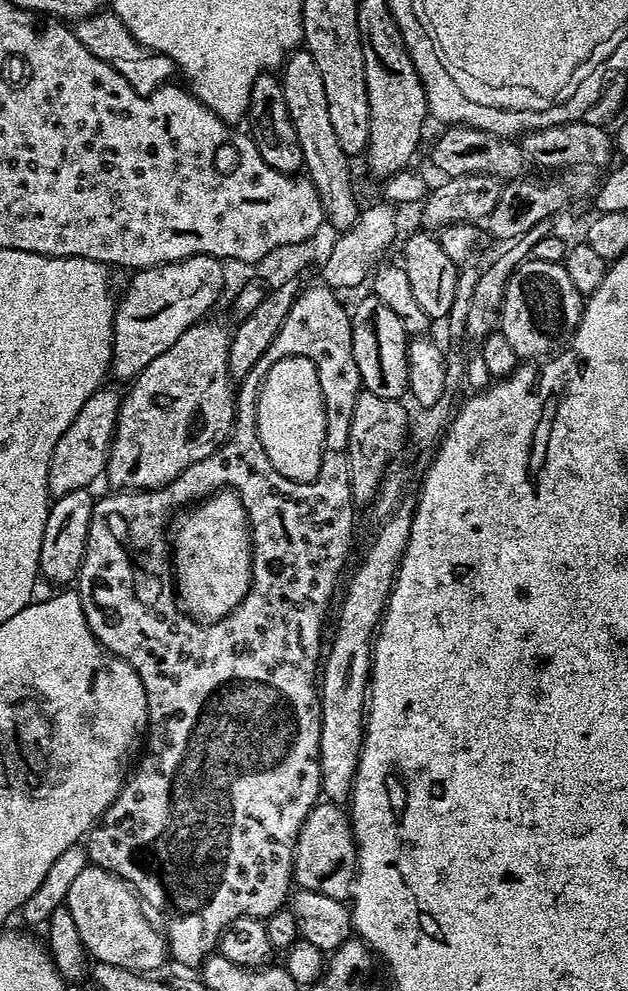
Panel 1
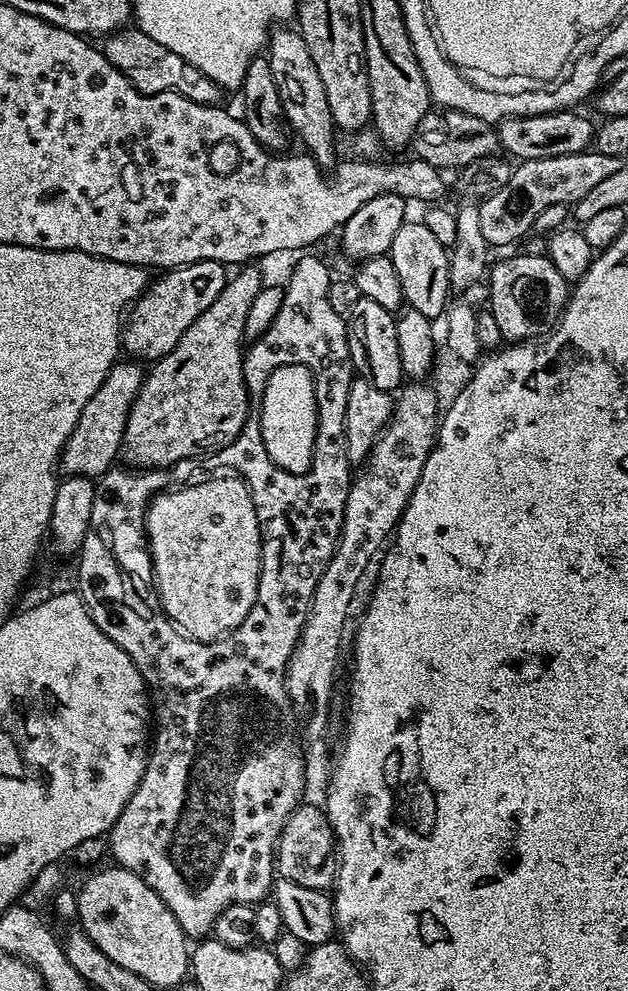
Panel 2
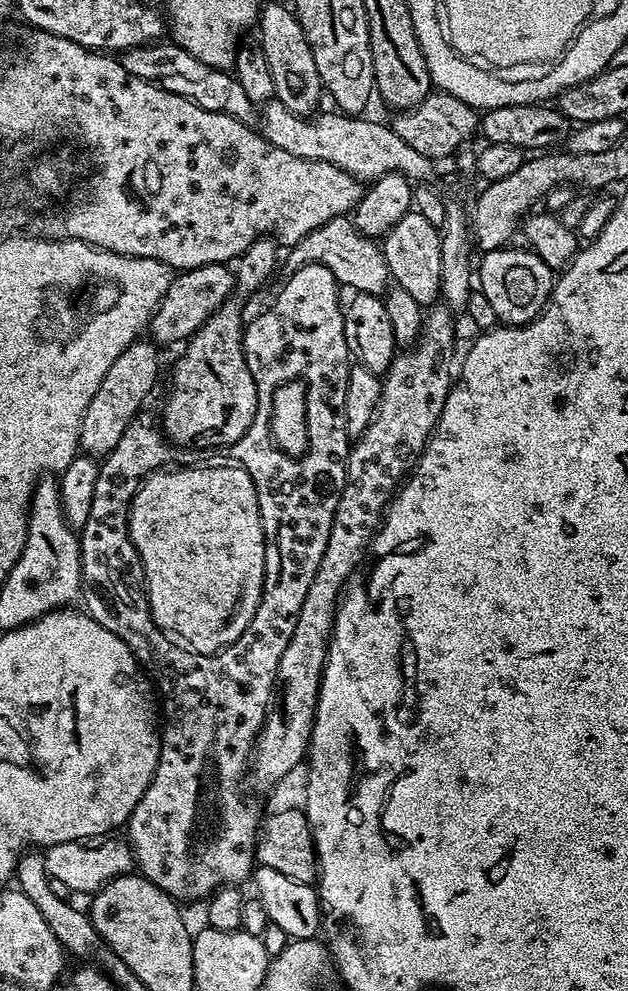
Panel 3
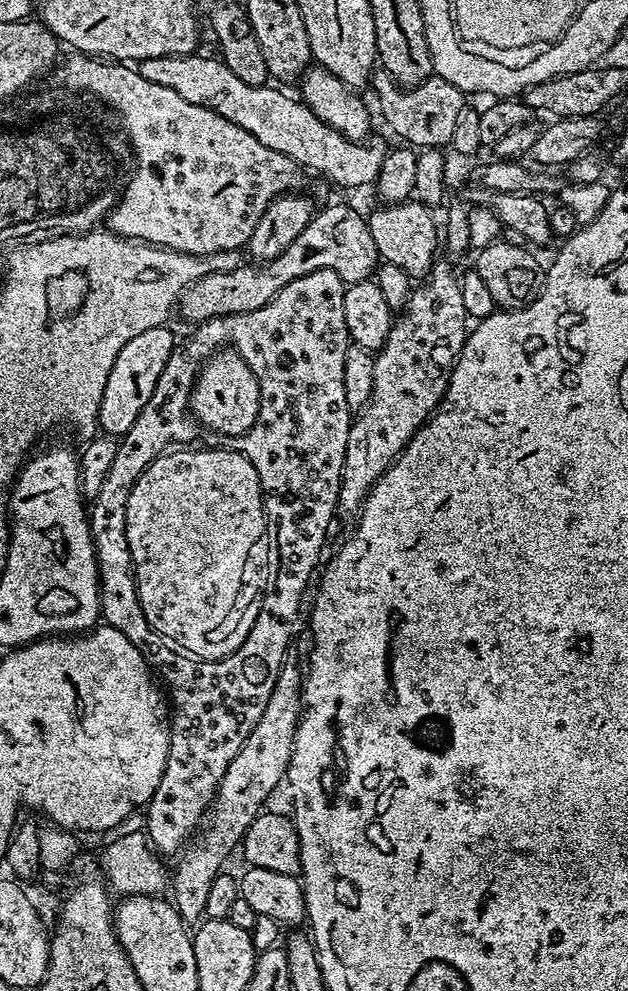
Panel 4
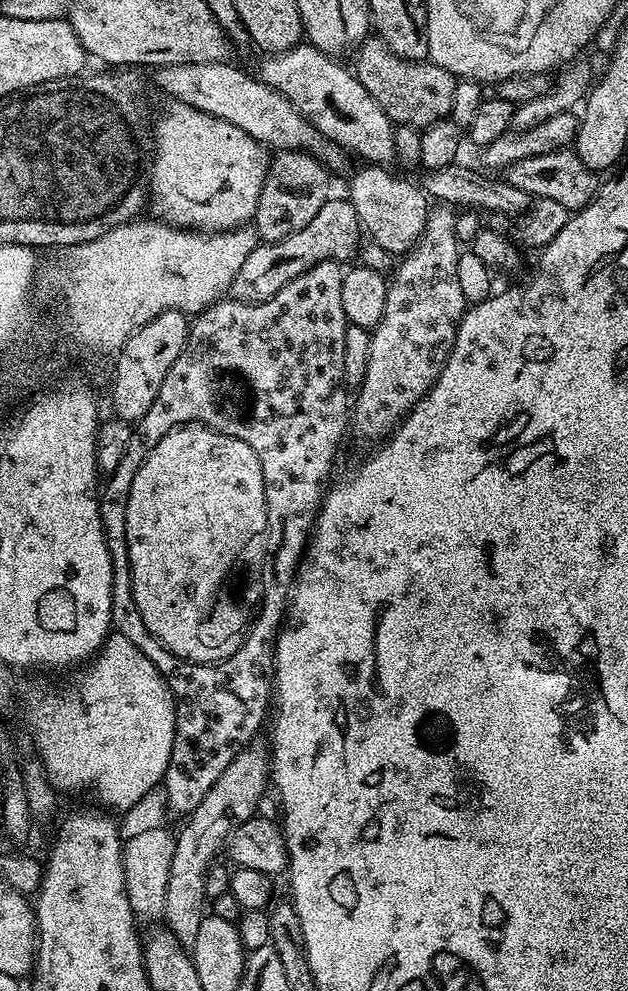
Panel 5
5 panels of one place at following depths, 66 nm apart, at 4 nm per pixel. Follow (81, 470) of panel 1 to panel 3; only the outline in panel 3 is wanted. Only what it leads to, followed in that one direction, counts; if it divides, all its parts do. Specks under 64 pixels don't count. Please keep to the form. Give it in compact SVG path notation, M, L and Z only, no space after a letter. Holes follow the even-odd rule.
M137 339L136 343L129 346L106 370L106 378L102 378L102 386L98 386L94 398L90 398L90 406L86 406L86 414L82 418L80 427L81 453L93 458L103 458L118 446L118 438L126 434L130 422L145 407L144 399L148 391L156 384L156 375L160 372L160 356L157 345L147 339Z

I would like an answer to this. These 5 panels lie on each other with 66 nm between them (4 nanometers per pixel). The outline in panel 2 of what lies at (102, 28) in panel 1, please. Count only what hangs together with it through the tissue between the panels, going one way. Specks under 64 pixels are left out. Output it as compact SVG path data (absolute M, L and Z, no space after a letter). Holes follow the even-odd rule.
M125 26L117 31L109 32L102 40L102 51L111 64L132 83L144 96L153 96L155 92L181 92L199 104L221 103L222 90L200 68L190 66L174 50L166 50L150 34L146 34L135 26Z

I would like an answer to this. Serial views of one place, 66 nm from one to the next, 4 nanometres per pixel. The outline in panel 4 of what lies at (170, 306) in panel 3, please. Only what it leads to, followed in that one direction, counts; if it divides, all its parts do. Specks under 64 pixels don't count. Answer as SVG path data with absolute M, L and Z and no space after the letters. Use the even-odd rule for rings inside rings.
M282 250L282 254L278 254L278 258L265 260L252 266L256 268L237 266L231 268L229 272L207 272L205 276L194 281L191 286L180 295L178 312L181 312L186 319L192 320L191 323L193 325L197 325L215 316L231 316L234 312L249 312L250 310L258 310L262 306L266 306L284 289L283 254L286 254L286 250Z

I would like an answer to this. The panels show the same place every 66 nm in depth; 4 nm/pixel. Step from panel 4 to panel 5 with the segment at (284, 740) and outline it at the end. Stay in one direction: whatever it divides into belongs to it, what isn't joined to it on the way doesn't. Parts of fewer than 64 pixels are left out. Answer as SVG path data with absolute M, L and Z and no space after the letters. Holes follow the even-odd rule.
M241 747L236 757L218 774L218 778L206 790L206 796L198 802L198 806L187 813L188 822L177 831L170 878L165 898L163 919L167 929L173 933L178 943L190 948L197 938L198 926L201 922L200 908L206 896L205 877L213 863L212 859L221 842L251 816L257 815L260 799L264 796L264 787L270 784L270 756L260 748Z

